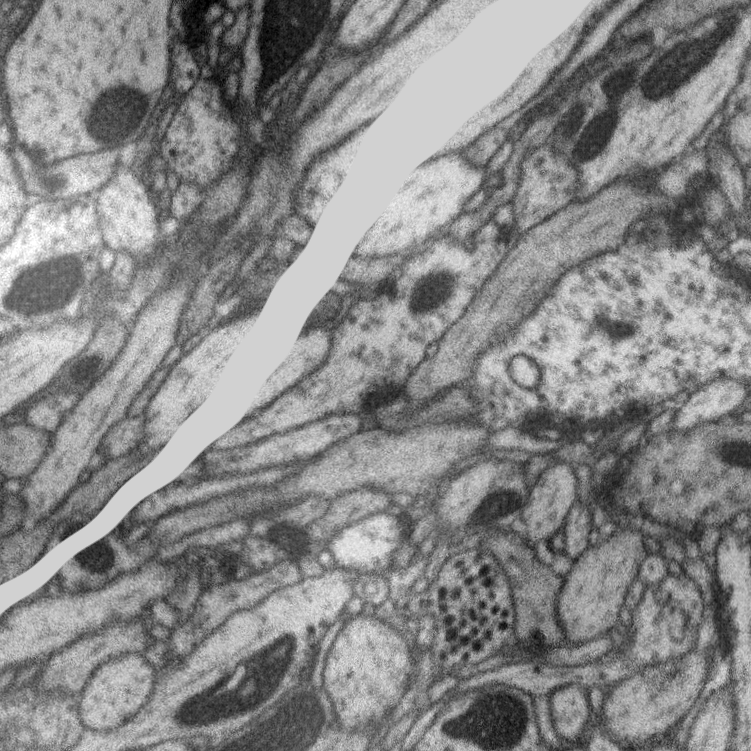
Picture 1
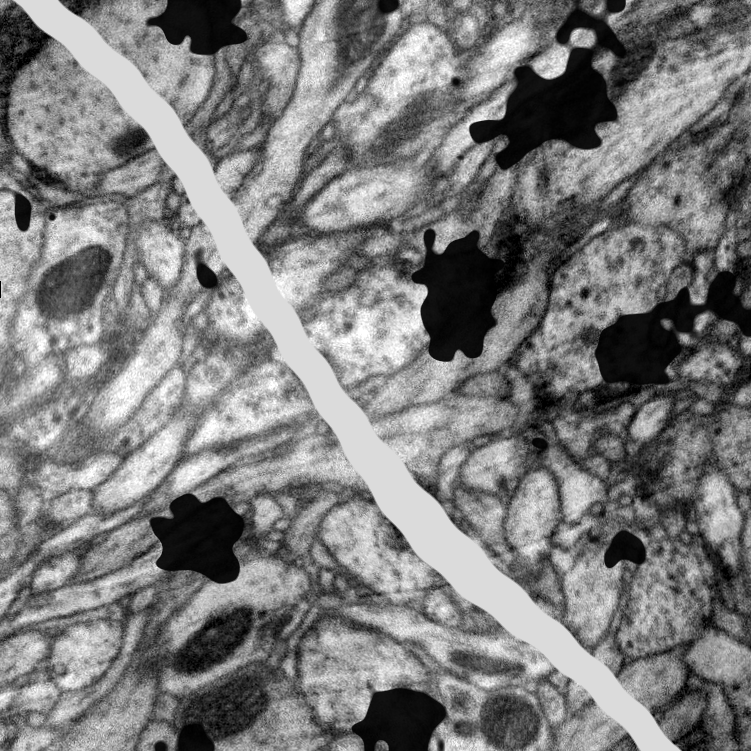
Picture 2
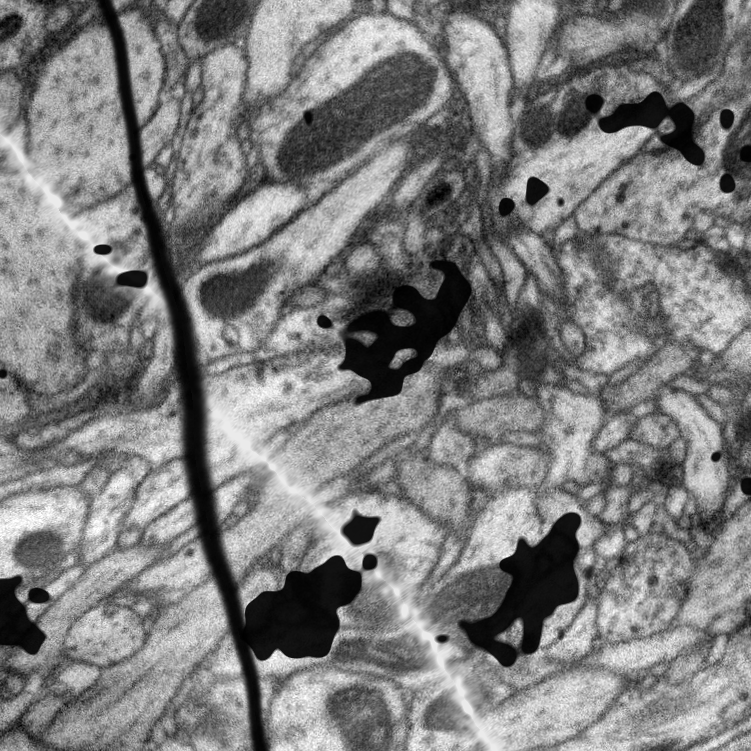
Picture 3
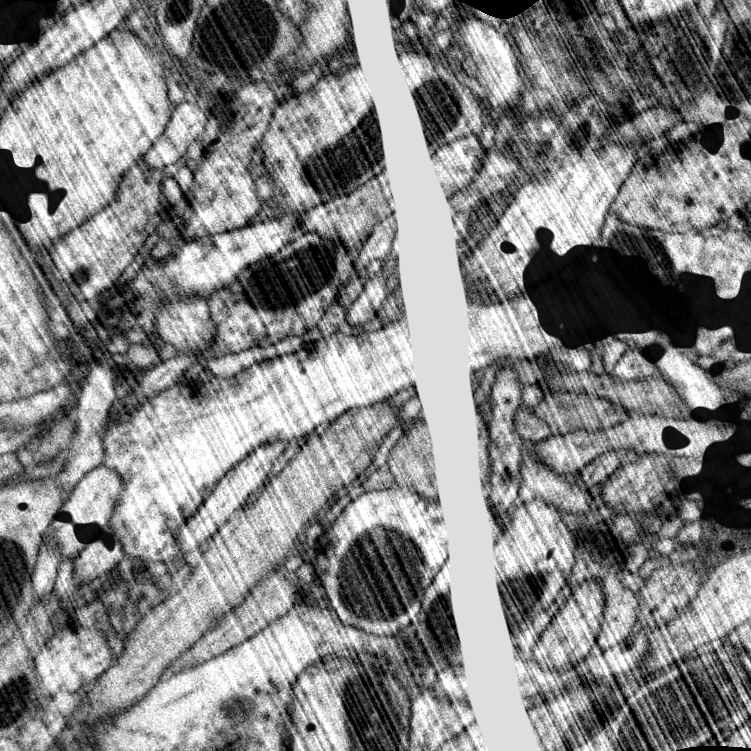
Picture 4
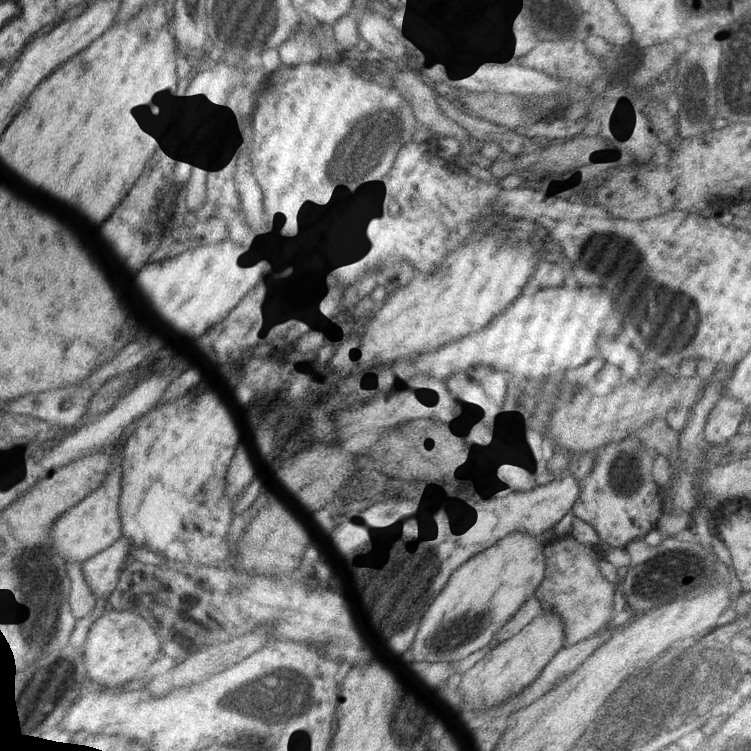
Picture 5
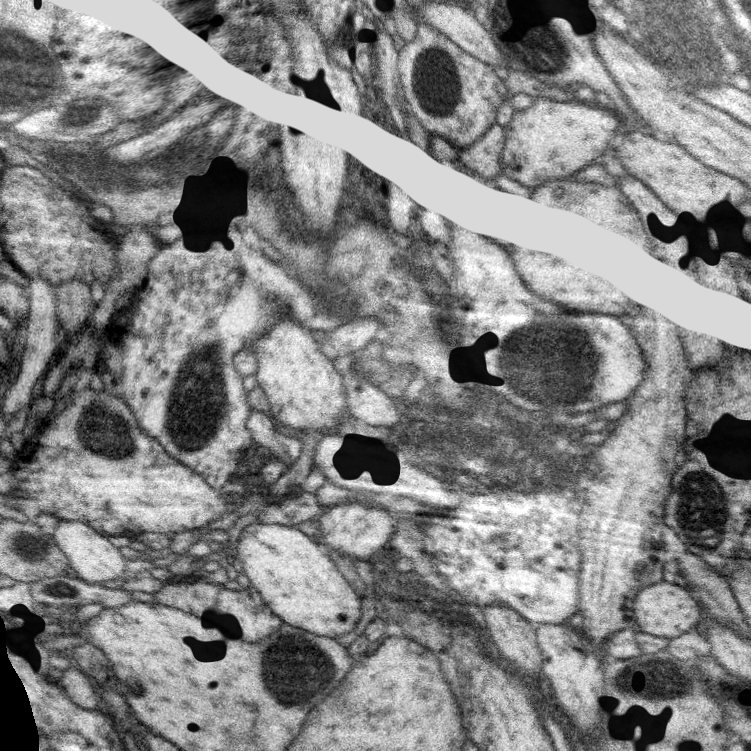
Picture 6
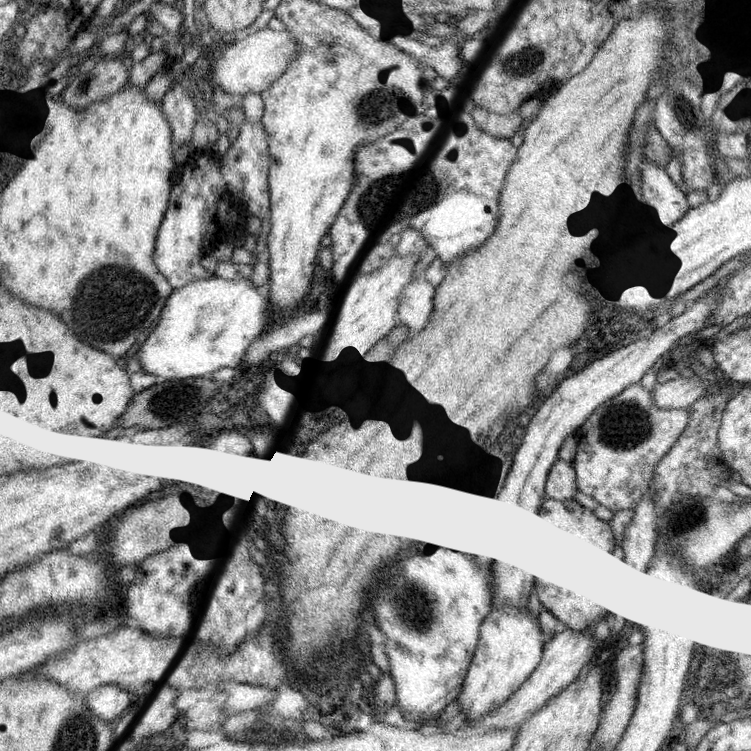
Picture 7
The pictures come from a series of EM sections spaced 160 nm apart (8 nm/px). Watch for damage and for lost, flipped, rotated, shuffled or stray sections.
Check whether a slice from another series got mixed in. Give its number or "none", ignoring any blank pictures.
none

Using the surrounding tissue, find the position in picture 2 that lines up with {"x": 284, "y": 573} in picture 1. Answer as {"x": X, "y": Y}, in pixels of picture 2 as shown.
{"x": 264, "y": 544}

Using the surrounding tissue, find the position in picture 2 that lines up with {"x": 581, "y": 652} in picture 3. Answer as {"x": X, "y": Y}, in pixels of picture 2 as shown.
{"x": 619, "y": 661}

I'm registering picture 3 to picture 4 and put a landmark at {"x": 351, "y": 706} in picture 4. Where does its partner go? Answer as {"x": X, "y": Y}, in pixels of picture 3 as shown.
{"x": 339, "y": 727}

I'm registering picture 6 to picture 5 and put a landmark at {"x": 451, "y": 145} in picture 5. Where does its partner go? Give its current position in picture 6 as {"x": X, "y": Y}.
{"x": 111, "y": 317}

